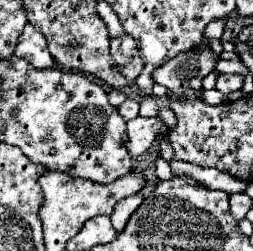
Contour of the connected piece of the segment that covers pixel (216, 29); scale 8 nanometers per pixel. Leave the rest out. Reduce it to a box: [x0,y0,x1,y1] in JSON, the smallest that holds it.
[197,19,225,49]

